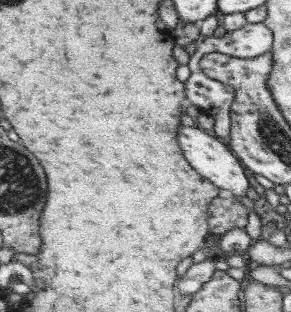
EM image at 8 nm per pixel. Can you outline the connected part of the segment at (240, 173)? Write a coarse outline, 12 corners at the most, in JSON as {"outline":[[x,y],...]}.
{"outline":[[181,125],[193,168],[234,199],[249,177],[231,149],[197,125]]}

